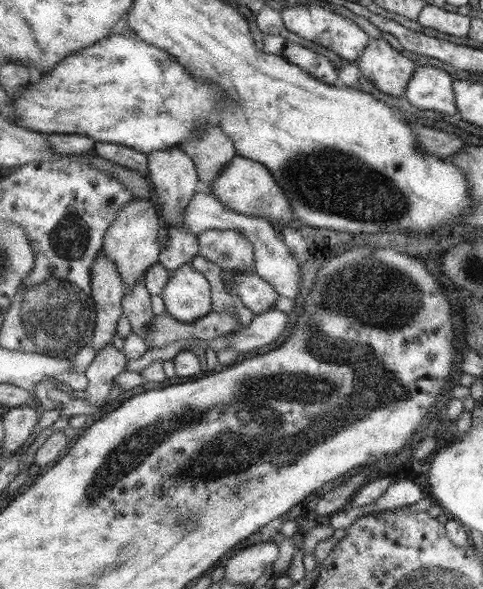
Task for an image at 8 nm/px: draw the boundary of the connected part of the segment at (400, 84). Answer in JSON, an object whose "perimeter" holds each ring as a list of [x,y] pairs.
{"perimeter":[[[383,39],[372,41],[363,50],[356,66],[379,91],[401,97],[406,94],[407,86],[417,69],[413,60],[401,55]]]}

